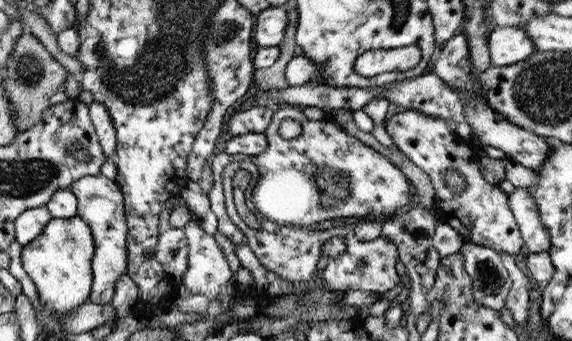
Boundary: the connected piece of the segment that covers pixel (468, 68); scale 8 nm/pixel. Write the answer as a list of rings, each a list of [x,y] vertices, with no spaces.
[[[458,33],[449,42],[445,42],[439,50],[437,60],[433,62],[433,72],[451,88],[460,92],[463,112],[466,116],[465,121],[471,125],[472,136],[480,140],[481,147],[484,145],[494,146],[503,150],[507,159],[521,164],[524,168],[534,171],[541,169],[541,165],[547,161],[551,152],[551,143],[534,132],[511,124],[488,105],[486,98],[484,98],[484,92],[480,90],[480,80],[478,80],[480,73],[476,72],[470,64],[468,40],[465,35]]]

